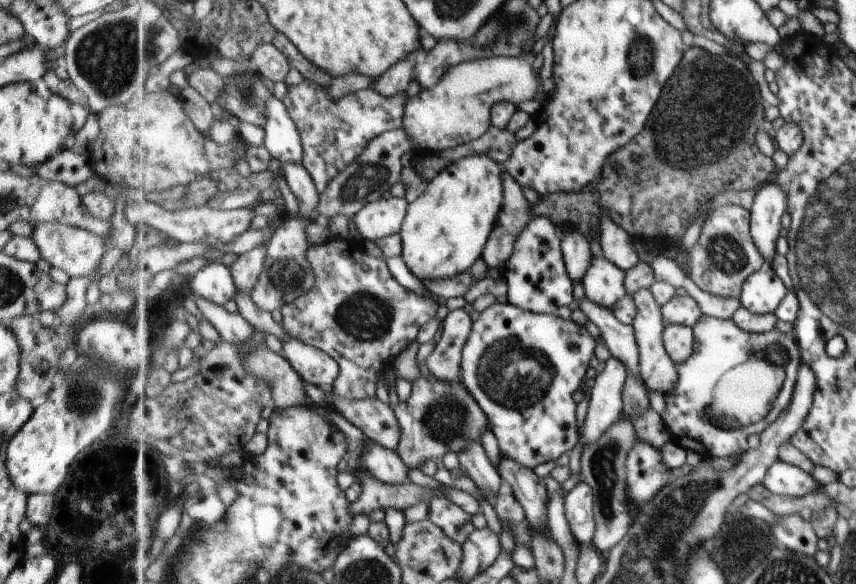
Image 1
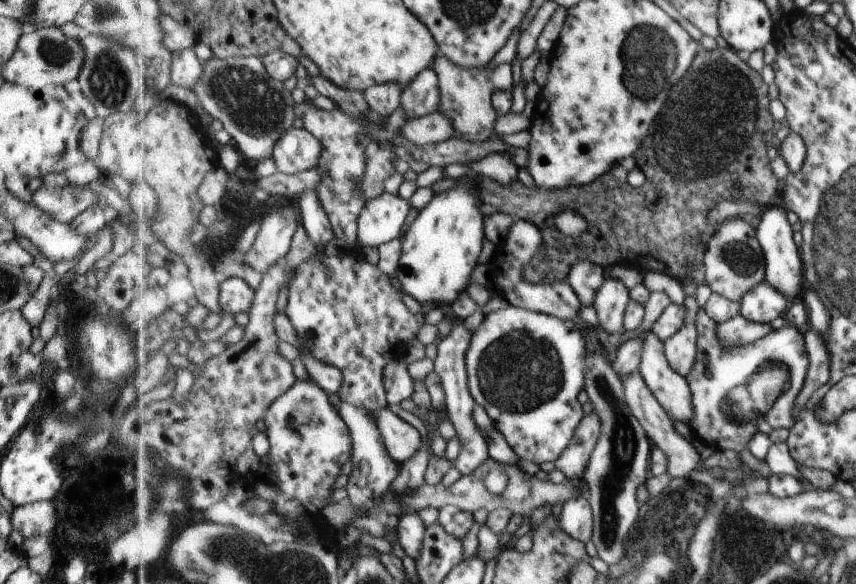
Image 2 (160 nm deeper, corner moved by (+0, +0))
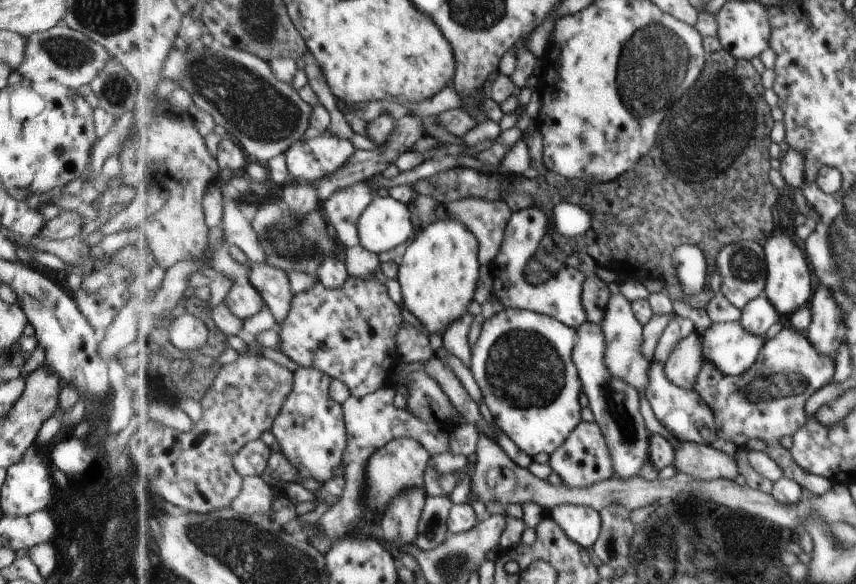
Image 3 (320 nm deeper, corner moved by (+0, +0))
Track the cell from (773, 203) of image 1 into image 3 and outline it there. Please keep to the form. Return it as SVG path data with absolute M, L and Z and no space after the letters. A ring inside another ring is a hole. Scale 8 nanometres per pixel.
M782 234L772 236L763 247L766 250L768 263L768 281L764 292L780 315L791 318L803 304L807 304L811 296L811 278L809 278L803 246L797 238L793 240L789 234Z

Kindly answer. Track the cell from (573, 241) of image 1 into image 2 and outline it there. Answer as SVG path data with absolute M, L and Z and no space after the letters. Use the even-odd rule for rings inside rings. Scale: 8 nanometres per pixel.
M588 261L570 264L564 268L567 282L575 289L583 306L594 308L597 293L606 281L604 268Z

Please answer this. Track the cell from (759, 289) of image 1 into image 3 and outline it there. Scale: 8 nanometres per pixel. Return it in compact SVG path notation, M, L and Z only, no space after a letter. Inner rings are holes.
M765 292L755 300L749 302L745 308L742 308L741 324L754 335L764 337L773 324L777 324L779 311L776 306L768 299Z

